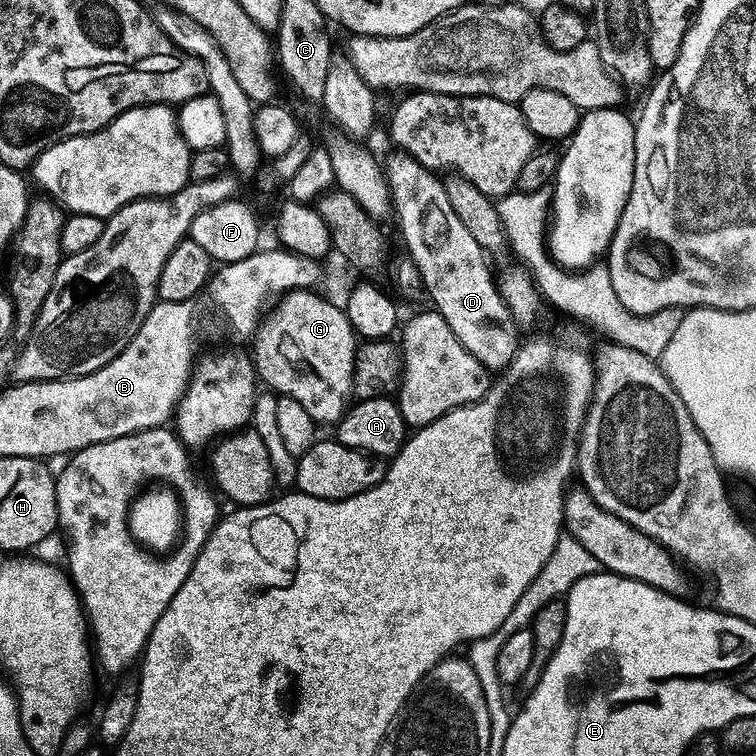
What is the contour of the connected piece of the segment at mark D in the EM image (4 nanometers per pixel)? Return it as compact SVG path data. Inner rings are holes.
M396 150L393 153L388 160L388 166L386 164L391 207L394 209L394 217L400 223L400 232L408 243L408 252L412 255L413 262L420 267L420 276L428 287L428 296L437 304L433 305L446 318L466 350L470 350L470 354L474 354L474 358L478 358L478 362L482 362L489 373L499 374L516 356L518 339L516 340L515 330L517 331L518 325L497 288L497 277L494 274L492 276L492 270L488 266L489 257L463 226L458 215L454 214L450 198L447 197L445 181L428 169L421 168L412 157L405 156L403 152Z

